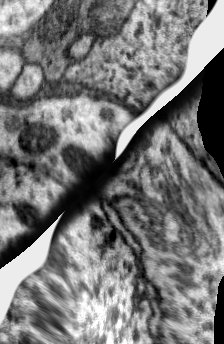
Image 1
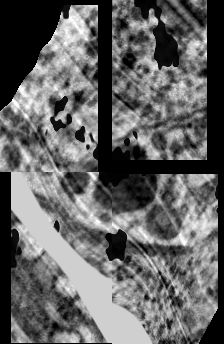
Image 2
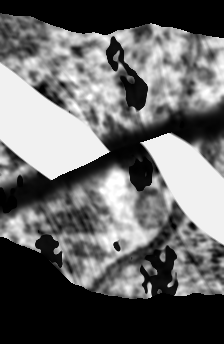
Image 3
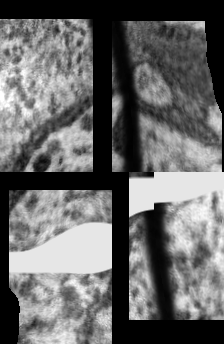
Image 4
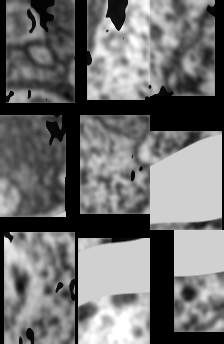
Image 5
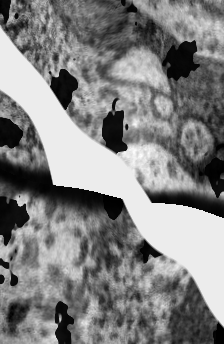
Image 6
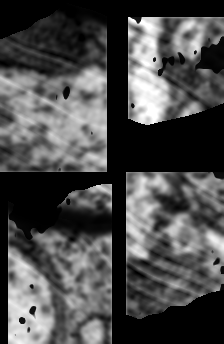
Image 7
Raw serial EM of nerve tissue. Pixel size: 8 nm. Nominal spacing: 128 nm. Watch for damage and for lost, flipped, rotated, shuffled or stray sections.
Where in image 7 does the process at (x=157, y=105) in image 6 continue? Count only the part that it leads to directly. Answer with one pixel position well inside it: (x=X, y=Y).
(x=91, y=334)

